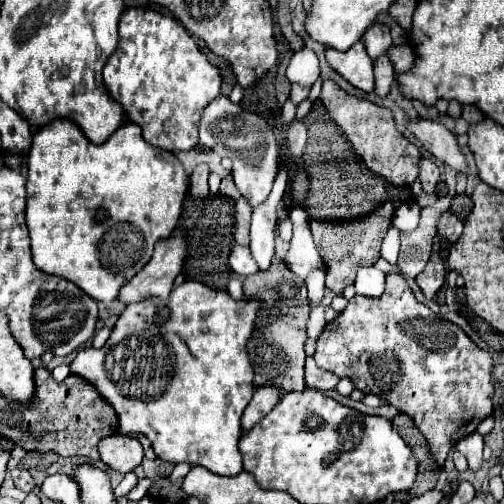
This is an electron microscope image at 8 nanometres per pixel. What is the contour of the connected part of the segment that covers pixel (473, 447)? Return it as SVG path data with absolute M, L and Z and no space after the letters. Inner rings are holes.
M477 431L473 435L459 439L455 447L467 457L471 469L479 469L479 465L483 463L483 437Z

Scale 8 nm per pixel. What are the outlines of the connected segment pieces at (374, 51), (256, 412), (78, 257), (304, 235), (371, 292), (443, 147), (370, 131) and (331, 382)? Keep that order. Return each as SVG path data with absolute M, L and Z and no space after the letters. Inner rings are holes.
M375 23L373 27L369 27L369 31L365 31L363 43L365 43L371 59L377 59L377 57L385 55L389 51L389 47L393 45L389 27L385 23Z
M273 385L257 387L251 403L245 407L241 427L247 431L247 429L251 429L255 423L259 423L259 421L273 409L273 405L281 399L279 395L281 395L281 391L279 391L277 387L273 387Z
M53 119L33 135L31 143L27 227L33 263L49 275L75 283L91 299L109 305L119 297L119 289L147 265L153 245L169 237L175 229L187 185L187 175L179 159L165 149L149 145L141 135L141 127L131 121L121 125L103 145L93 145L73 121Z
M293 207L289 213L289 219L293 223L293 239L291 239L291 249L285 257L287 267L299 277L305 277L313 267L325 269L323 259L317 253L317 247L313 243L313 237L309 231L309 215L305 213L305 209Z
M361 267L357 271L355 279L355 291L357 295L367 295L367 297L379 297L385 289L385 273L375 269L375 267Z
M423 119L411 123L409 129L421 141L425 151L429 151L435 159L443 161L457 173L463 173L467 169L467 159L457 145L457 137L443 123Z
M335 81L323 83L321 101L327 107L331 119L343 129L355 153L365 161L365 165L373 173L385 177L393 185L411 185L417 179L417 161L421 157L419 149L405 135L397 131L391 109L379 107L367 99L349 95Z
M307 357L307 363L305 363L305 377L307 377L307 385L309 387L319 387L323 391L335 389L335 385L339 383L337 375L333 375L331 371L325 371L321 367L317 367L311 357Z

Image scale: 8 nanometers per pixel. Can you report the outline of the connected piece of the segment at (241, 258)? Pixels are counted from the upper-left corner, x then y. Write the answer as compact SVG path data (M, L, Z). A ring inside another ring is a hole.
M241 245L233 247L233 253L229 255L229 267L233 273L237 273L241 277L247 277L247 275L253 275L259 271L249 247L241 247Z

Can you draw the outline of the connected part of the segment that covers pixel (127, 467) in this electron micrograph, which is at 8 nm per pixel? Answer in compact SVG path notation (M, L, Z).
M115 433L99 441L99 455L111 469L129 473L143 461L143 447L135 437Z

